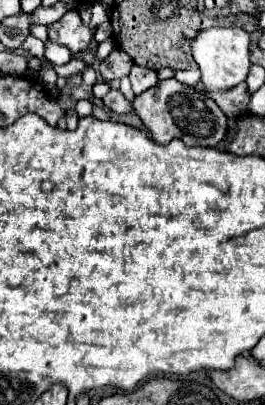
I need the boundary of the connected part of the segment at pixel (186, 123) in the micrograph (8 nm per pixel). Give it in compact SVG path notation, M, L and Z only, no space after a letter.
M176 79L158 81L154 87L134 97L134 111L144 121L152 139L160 145L170 143L174 137L182 139L186 145L204 145L216 147L228 131L228 117L222 109L204 93L194 87L182 85Z

